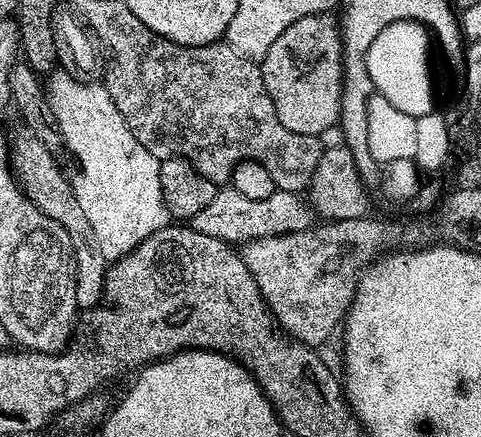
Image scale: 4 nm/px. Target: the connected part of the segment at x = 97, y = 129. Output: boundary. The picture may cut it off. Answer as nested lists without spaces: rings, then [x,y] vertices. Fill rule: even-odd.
[[[53,71],[47,74],[46,92],[63,146],[76,156],[76,165],[80,168],[80,173],[71,174],[70,177],[74,195],[90,227],[94,227],[102,255],[109,263],[117,261],[138,247],[142,239],[154,235],[154,231],[169,224],[168,208],[162,199],[161,158],[150,155],[150,151],[146,151],[146,147],[134,139],[134,131],[130,131],[126,119],[122,119],[122,111],[114,107],[114,99],[110,99],[110,91],[104,84],[96,82],[95,85],[92,79],[77,79],[68,71]]]

